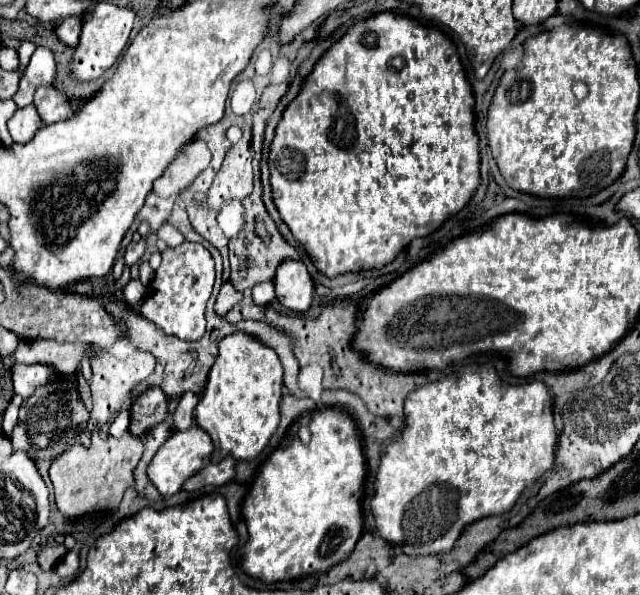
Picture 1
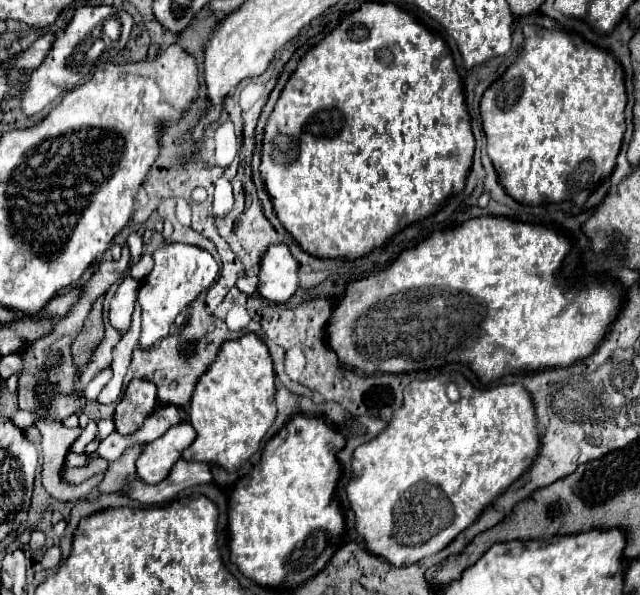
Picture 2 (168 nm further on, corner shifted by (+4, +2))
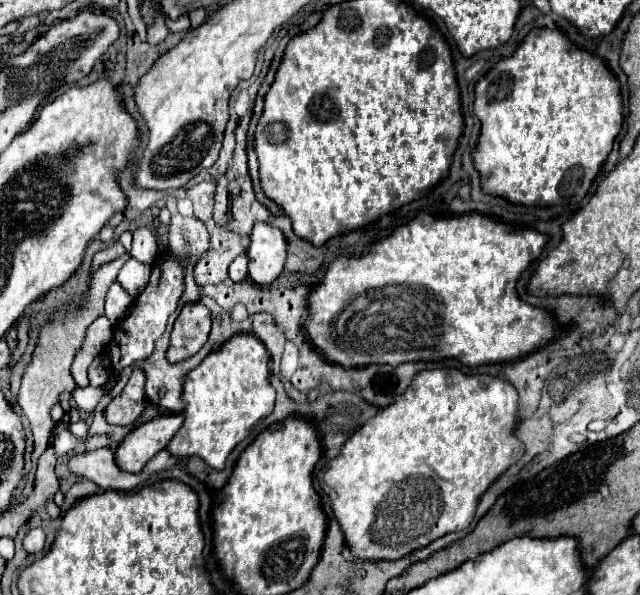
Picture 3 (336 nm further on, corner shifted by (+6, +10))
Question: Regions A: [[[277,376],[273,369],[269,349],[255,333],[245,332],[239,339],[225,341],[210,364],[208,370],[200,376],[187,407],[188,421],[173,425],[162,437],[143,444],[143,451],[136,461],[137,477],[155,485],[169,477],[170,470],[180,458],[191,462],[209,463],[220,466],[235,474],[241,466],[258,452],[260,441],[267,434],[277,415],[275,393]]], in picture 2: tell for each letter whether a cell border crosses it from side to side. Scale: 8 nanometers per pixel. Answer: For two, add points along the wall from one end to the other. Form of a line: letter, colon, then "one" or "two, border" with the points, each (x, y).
A: two, border (187, 421), (191, 424), (196, 435), (193, 443), (181, 455), (182, 457)

